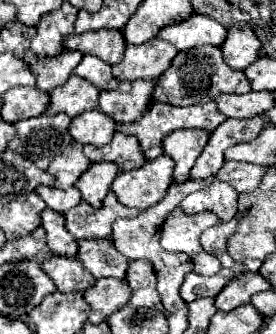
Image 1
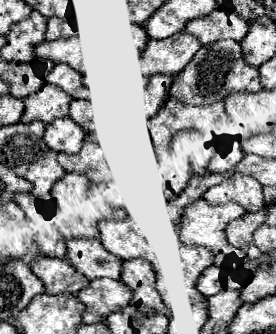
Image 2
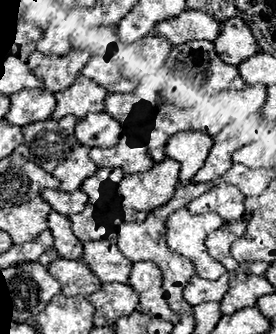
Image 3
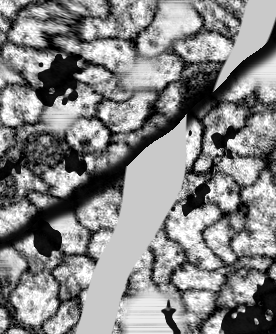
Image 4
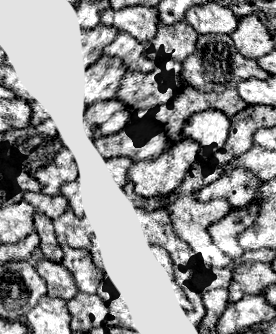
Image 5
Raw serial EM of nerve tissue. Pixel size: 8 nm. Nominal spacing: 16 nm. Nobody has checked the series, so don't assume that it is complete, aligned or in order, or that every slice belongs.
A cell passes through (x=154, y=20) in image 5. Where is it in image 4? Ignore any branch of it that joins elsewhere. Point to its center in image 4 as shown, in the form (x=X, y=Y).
(x=119, y=56)

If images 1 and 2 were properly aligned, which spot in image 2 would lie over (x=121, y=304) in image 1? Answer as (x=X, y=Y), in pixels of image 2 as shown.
(x=120, y=303)

